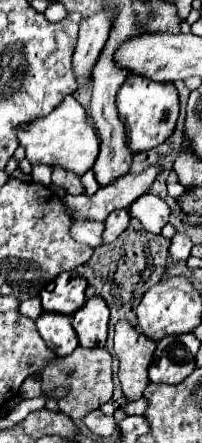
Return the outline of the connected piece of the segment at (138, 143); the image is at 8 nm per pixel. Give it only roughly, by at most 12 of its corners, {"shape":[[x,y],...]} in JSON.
{"shape":[[130,75],[116,107],[134,153],[174,133],[178,91]]}

